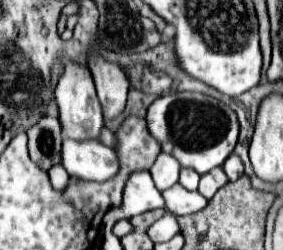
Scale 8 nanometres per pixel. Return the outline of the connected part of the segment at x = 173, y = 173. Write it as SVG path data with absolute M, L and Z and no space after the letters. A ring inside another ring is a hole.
M161 152L149 172L153 176L155 186L163 192L163 190L167 190L167 188L171 188L173 184L179 182L179 170L181 170L179 162L175 158L171 158L169 154Z

